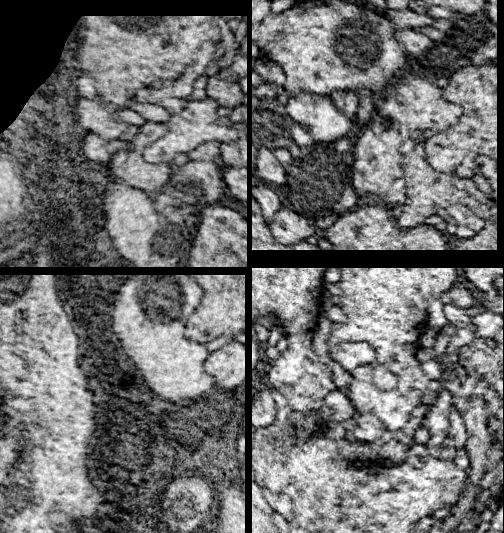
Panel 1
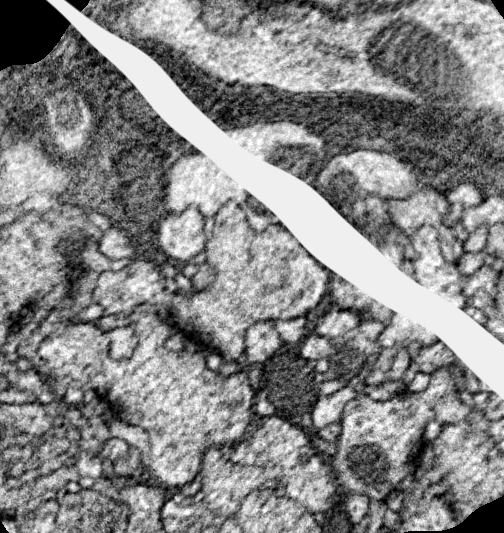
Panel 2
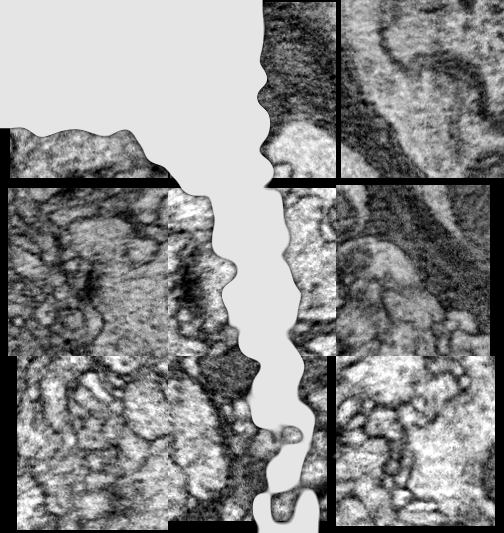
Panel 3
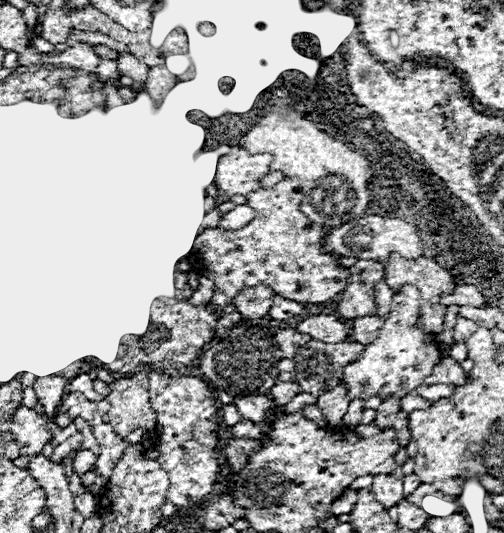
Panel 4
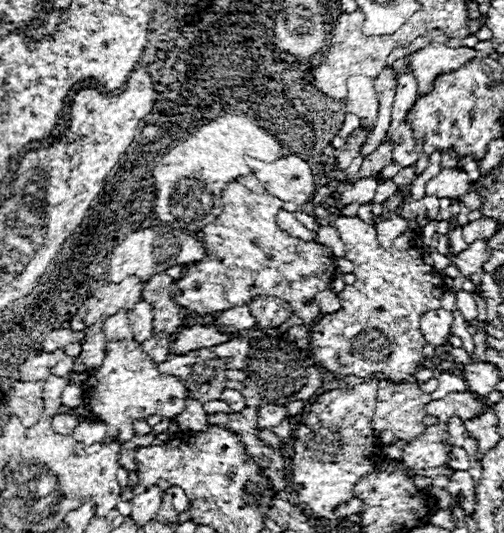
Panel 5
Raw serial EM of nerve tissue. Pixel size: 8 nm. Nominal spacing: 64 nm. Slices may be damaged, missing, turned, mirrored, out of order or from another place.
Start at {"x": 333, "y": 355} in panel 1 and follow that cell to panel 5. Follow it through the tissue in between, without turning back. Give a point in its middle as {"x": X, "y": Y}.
{"x": 387, "y": 229}

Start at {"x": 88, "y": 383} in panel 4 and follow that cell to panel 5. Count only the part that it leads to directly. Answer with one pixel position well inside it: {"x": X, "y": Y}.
{"x": 448, "y": 383}

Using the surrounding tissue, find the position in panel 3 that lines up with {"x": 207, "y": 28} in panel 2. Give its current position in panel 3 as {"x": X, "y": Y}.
{"x": 381, "y": 44}

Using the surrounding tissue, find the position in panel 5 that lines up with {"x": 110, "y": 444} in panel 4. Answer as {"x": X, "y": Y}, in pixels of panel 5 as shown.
{"x": 423, "y": 444}

